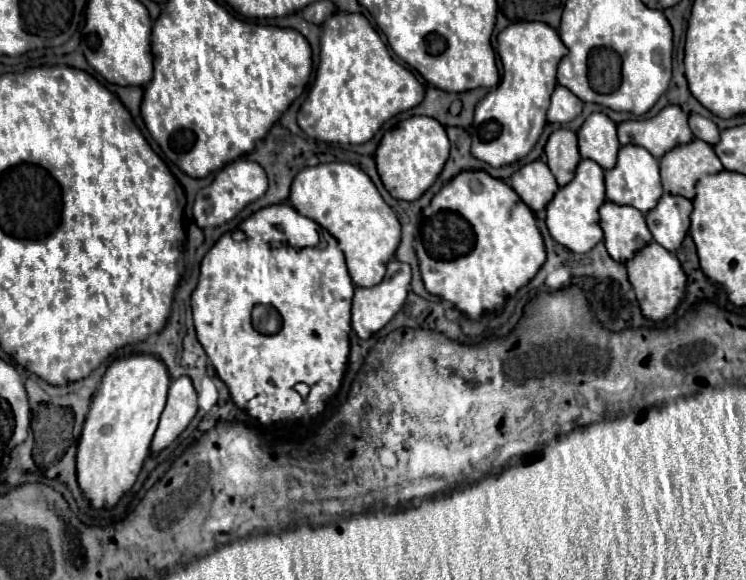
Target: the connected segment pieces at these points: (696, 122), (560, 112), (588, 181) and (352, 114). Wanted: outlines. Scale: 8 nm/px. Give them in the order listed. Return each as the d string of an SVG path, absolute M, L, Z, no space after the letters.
M692 113L688 117L688 123L690 123L690 129L692 129L696 139L702 139L702 141L706 141L710 145L718 143L720 131L718 131L718 127L716 127L716 123L712 119L706 119L706 117L698 115L698 113Z
M558 85L550 99L548 121L550 123L566 123L566 121L572 121L580 111L582 111L582 101L572 91Z
M582 159L576 167L574 179L560 187L546 205L546 225L552 239L574 253L588 253L604 237L598 225L598 207L604 201L604 169L592 159Z
M336 11L322 25L320 65L310 89L312 97L308 93L298 111L298 125L306 135L342 145L366 143L384 121L424 99L424 87L414 73L390 57L380 35L362 13Z

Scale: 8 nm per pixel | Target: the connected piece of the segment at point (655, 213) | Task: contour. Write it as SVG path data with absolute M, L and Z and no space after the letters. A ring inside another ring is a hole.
M664 193L658 205L646 213L646 225L656 243L660 243L668 251L676 251L690 227L690 213L690 199Z

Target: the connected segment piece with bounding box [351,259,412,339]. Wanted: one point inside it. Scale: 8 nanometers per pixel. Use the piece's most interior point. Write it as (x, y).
(372, 307)

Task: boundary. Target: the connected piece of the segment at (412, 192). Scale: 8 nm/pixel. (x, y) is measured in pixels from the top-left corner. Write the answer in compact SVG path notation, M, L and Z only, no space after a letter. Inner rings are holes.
M414 115L400 121L398 127L384 133L374 153L374 159L386 191L394 199L416 201L442 171L448 153L450 153L450 143L446 137L446 129L432 117Z

